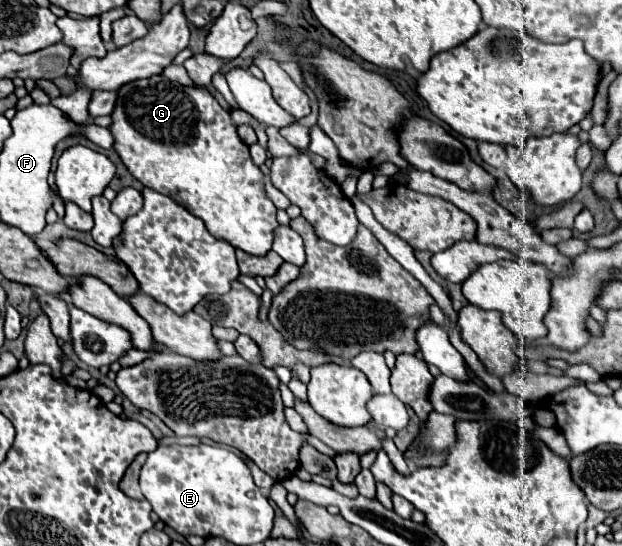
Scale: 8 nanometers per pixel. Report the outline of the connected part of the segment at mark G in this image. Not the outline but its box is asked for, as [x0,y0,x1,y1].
[109,74,279,256]

